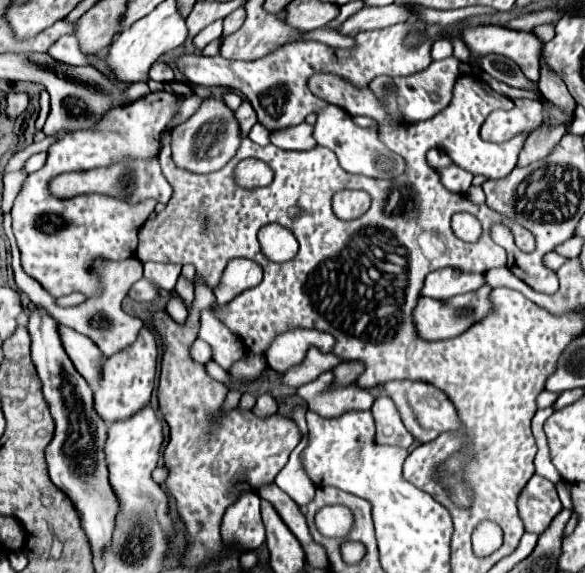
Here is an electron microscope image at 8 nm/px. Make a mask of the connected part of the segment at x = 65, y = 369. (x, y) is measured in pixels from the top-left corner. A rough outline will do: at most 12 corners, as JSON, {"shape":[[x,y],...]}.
{"shape":[[30,309],[32,361],[56,423],[52,483],[90,549],[112,541],[118,497],[106,423],[64,351],[58,321]]}

